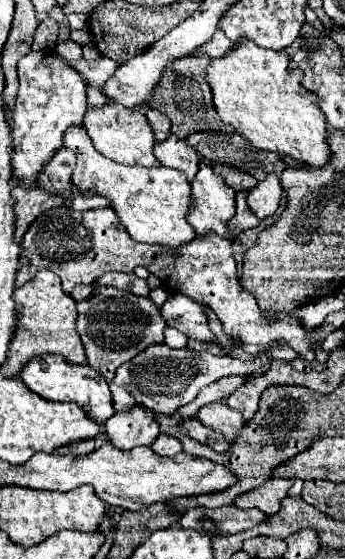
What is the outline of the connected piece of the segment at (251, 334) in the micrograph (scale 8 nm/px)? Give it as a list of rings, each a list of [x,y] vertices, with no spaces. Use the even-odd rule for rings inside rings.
[[[73,207],[51,209],[39,215],[27,229],[21,241],[21,257],[17,271],[17,287],[35,277],[37,271],[49,269],[61,277],[63,291],[71,293],[77,285],[91,285],[103,273],[121,271],[133,273],[135,267],[145,267],[151,275],[159,277],[167,287],[175,289],[175,293],[183,293],[191,299],[199,299],[199,303],[209,305],[223,323],[223,331],[231,337],[241,339],[243,343],[253,345],[269,345],[275,339],[287,339],[287,343],[303,357],[313,361],[313,369],[323,369],[315,363],[315,351],[303,339],[303,329],[293,329],[295,323],[285,321],[269,321],[263,319],[263,313],[257,307],[255,297],[245,293],[237,279],[235,259],[231,255],[231,241],[211,235],[211,239],[197,237],[183,251],[167,251],[165,247],[135,243],[123,225],[117,223],[117,215],[113,209],[87,209],[75,211]]]

